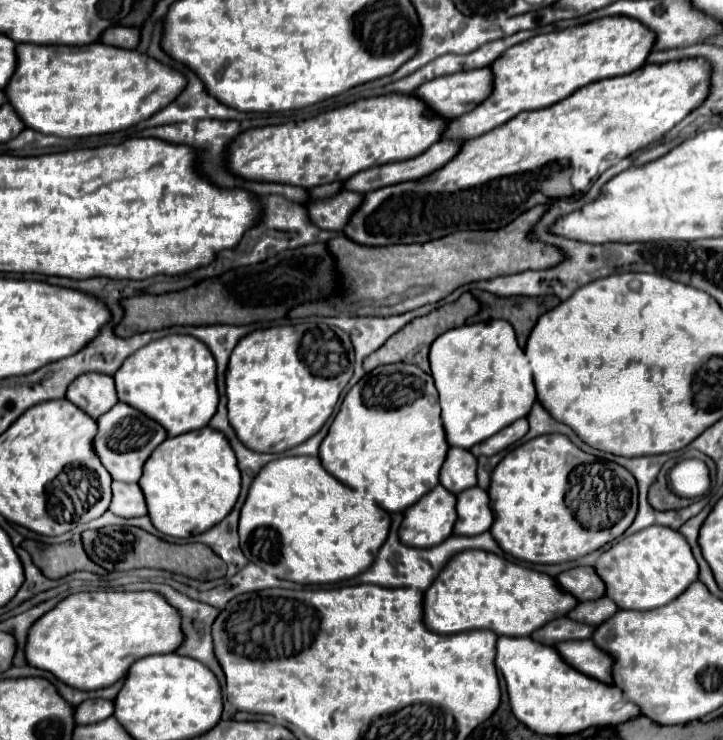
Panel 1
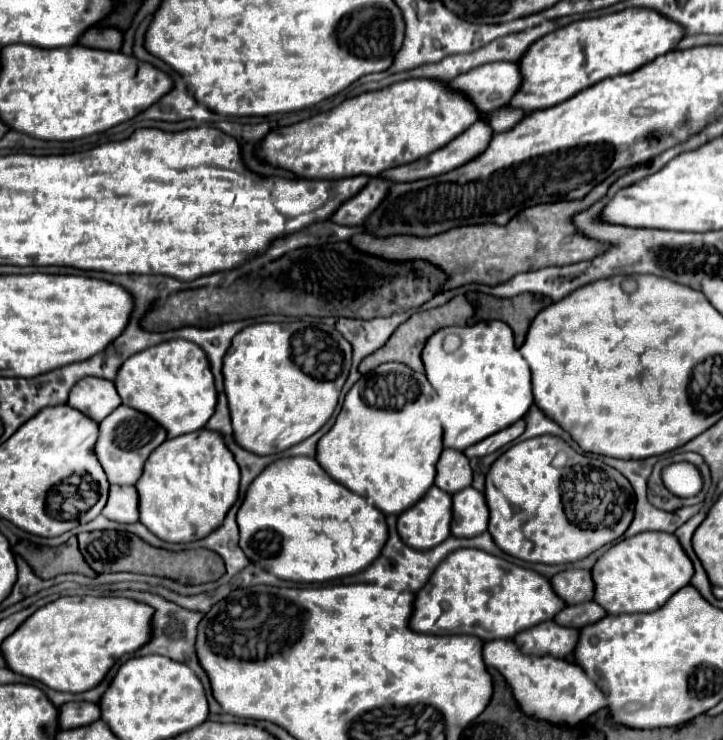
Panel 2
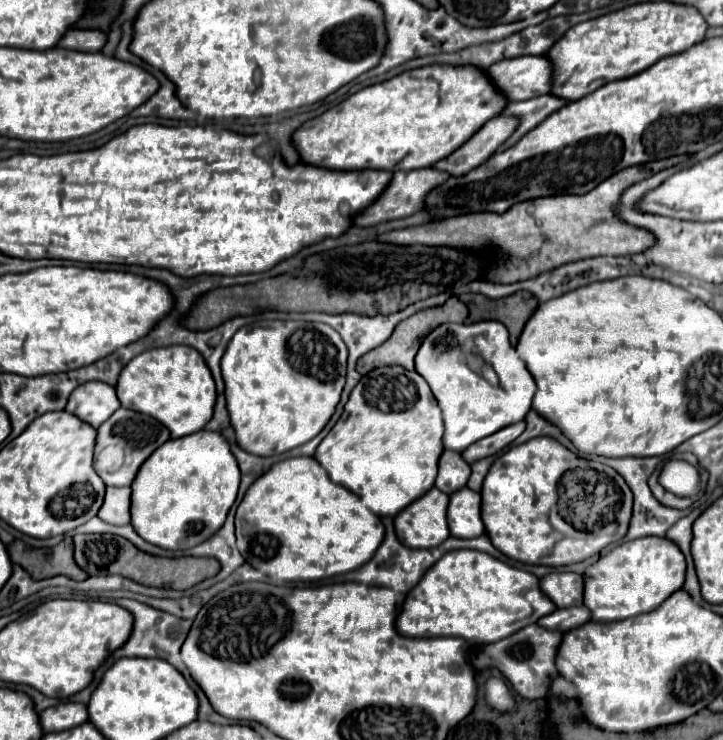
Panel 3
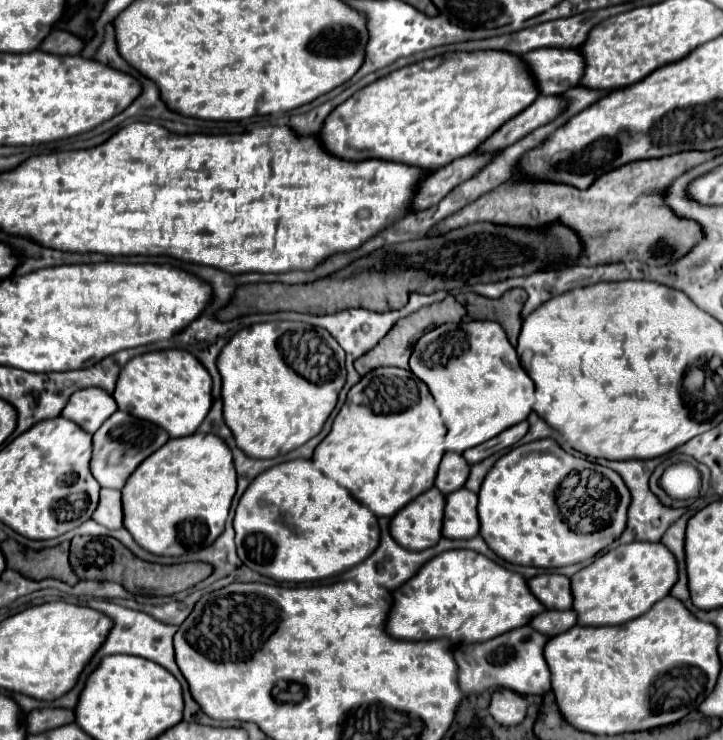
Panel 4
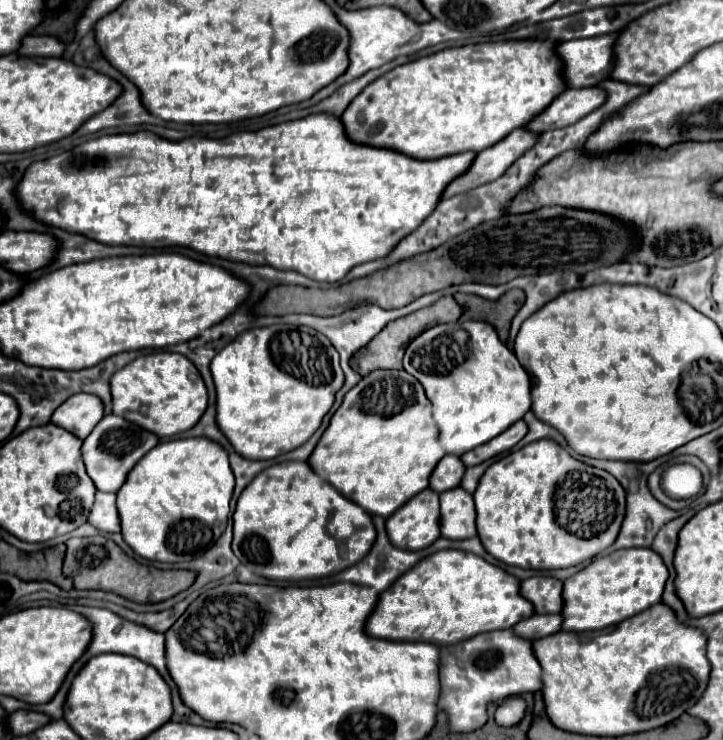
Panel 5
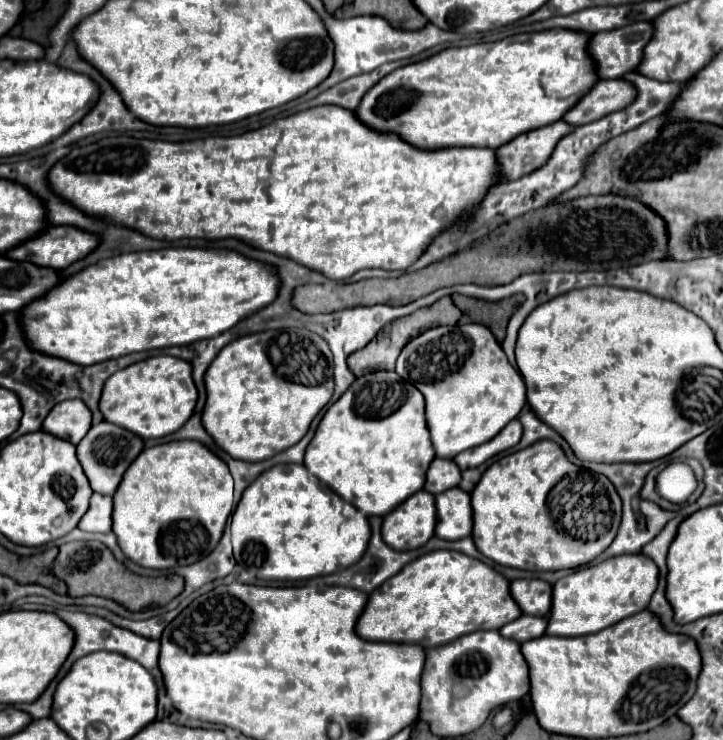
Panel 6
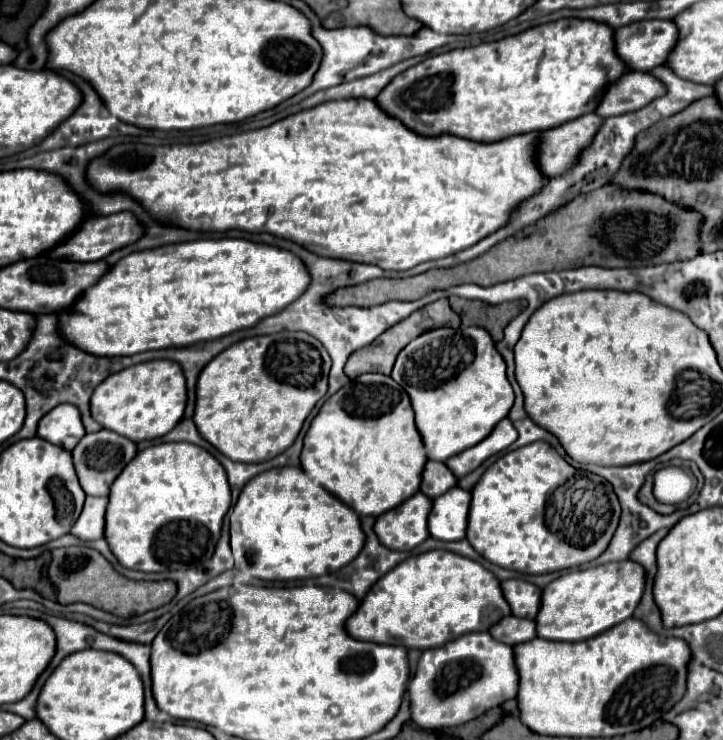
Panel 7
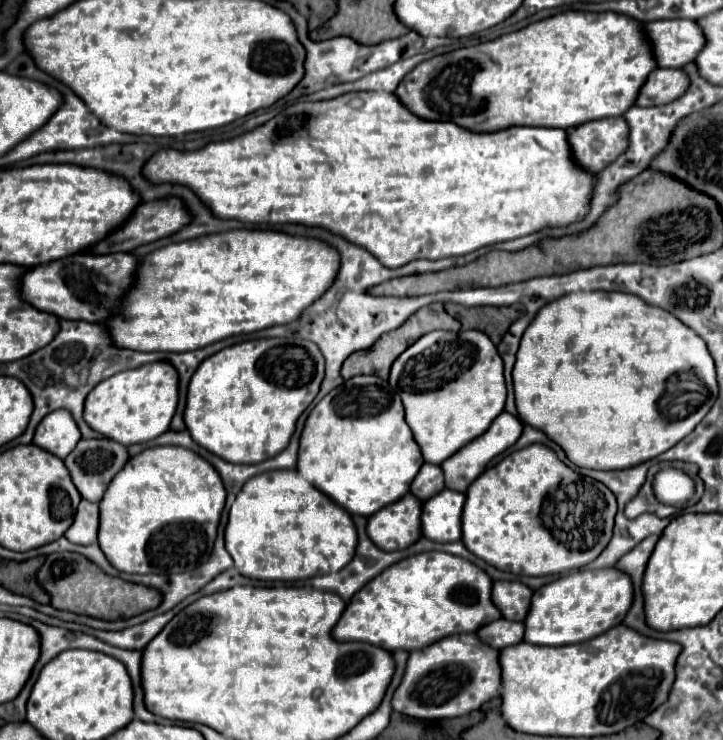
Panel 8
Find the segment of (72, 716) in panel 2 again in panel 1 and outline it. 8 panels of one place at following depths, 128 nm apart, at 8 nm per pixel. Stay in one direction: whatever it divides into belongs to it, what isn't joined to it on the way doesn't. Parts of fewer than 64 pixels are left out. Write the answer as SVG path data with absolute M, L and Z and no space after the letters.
M84 700L76 706L76 724L94 724L98 720L106 720L114 714L114 700Z

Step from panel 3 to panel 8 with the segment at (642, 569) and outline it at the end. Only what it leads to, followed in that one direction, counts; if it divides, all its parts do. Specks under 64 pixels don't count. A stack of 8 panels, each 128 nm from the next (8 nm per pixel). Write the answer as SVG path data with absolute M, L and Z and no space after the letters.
M618 568L606 570L578 570L560 576L532 596L530 612L524 620L526 634L524 640L542 646L562 646L586 642L594 636L604 634L612 626L618 626L632 606L634 588L630 576Z

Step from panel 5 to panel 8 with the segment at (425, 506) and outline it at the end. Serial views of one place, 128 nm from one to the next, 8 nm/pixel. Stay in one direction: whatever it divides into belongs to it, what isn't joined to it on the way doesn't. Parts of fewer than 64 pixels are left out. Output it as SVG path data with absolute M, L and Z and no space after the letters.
M406 494L392 506L378 510L368 520L368 536L382 550L404 550L422 538L422 504Z

